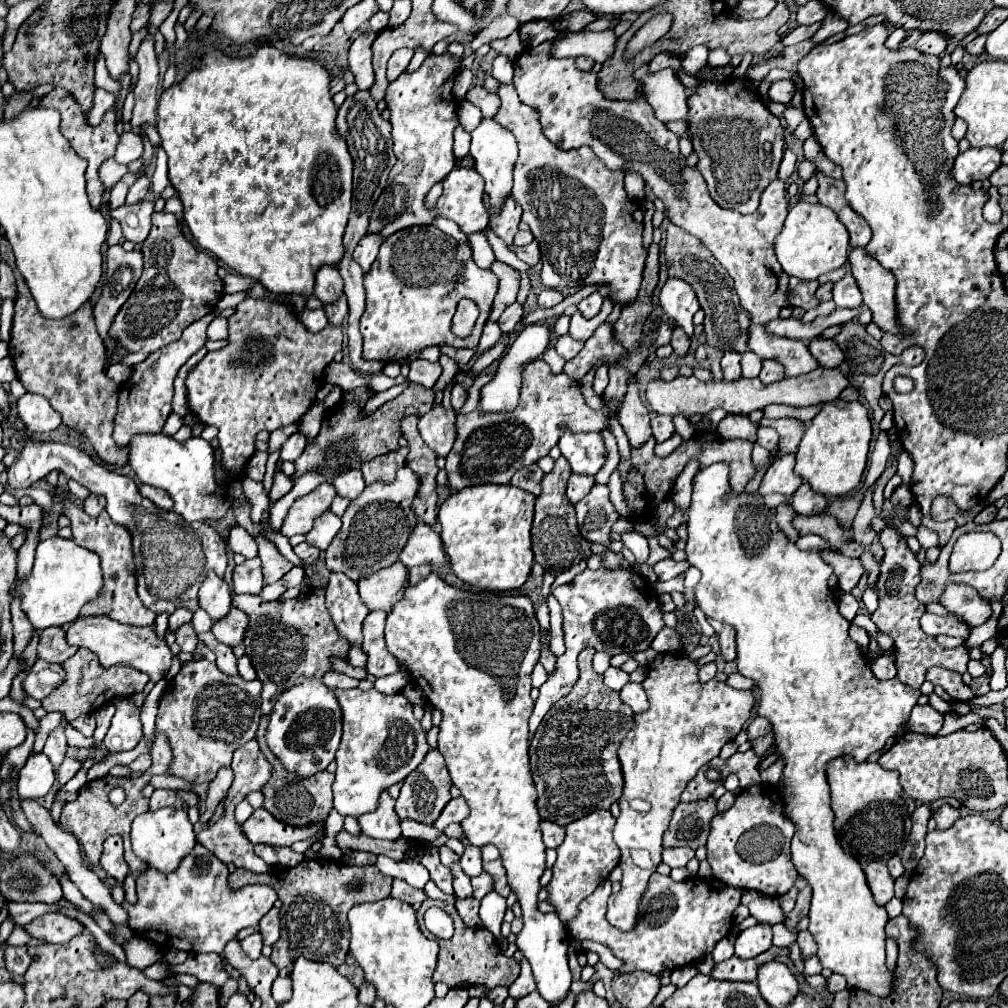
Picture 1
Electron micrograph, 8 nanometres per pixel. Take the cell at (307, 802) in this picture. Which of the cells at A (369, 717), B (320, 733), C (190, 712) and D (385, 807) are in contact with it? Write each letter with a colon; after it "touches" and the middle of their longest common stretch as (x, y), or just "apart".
A: touches (332, 791)
B: touches (280, 761)
C: touches (258, 726)
D: apart

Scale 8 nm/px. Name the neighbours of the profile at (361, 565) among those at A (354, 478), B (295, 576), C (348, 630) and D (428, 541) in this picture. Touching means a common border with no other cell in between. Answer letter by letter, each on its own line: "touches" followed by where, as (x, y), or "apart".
A: touches (360, 493)
B: apart
C: touches (345, 575)
D: touches (407, 540)

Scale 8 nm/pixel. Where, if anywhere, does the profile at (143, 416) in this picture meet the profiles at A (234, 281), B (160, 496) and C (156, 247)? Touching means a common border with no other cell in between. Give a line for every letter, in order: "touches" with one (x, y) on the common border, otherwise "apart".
A: touches (234, 292)
B: apart
C: touches (188, 325)

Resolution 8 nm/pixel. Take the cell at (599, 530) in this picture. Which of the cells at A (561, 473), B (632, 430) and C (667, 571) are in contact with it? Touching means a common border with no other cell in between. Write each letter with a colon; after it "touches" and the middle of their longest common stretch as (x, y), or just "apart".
A: touches (578, 527)
B: apart
C: apart

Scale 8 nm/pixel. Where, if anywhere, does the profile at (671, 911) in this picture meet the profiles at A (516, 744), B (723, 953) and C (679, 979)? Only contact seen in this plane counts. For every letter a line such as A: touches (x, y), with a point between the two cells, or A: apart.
A: touches (567, 932)
B: touches (718, 941)
C: touches (684, 965)

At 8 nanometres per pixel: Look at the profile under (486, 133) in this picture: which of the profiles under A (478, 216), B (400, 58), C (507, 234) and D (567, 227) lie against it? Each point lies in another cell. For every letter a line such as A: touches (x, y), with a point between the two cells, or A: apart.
A: touches (483, 181)
B: apart
C: touches (503, 201)
D: touches (516, 146)

